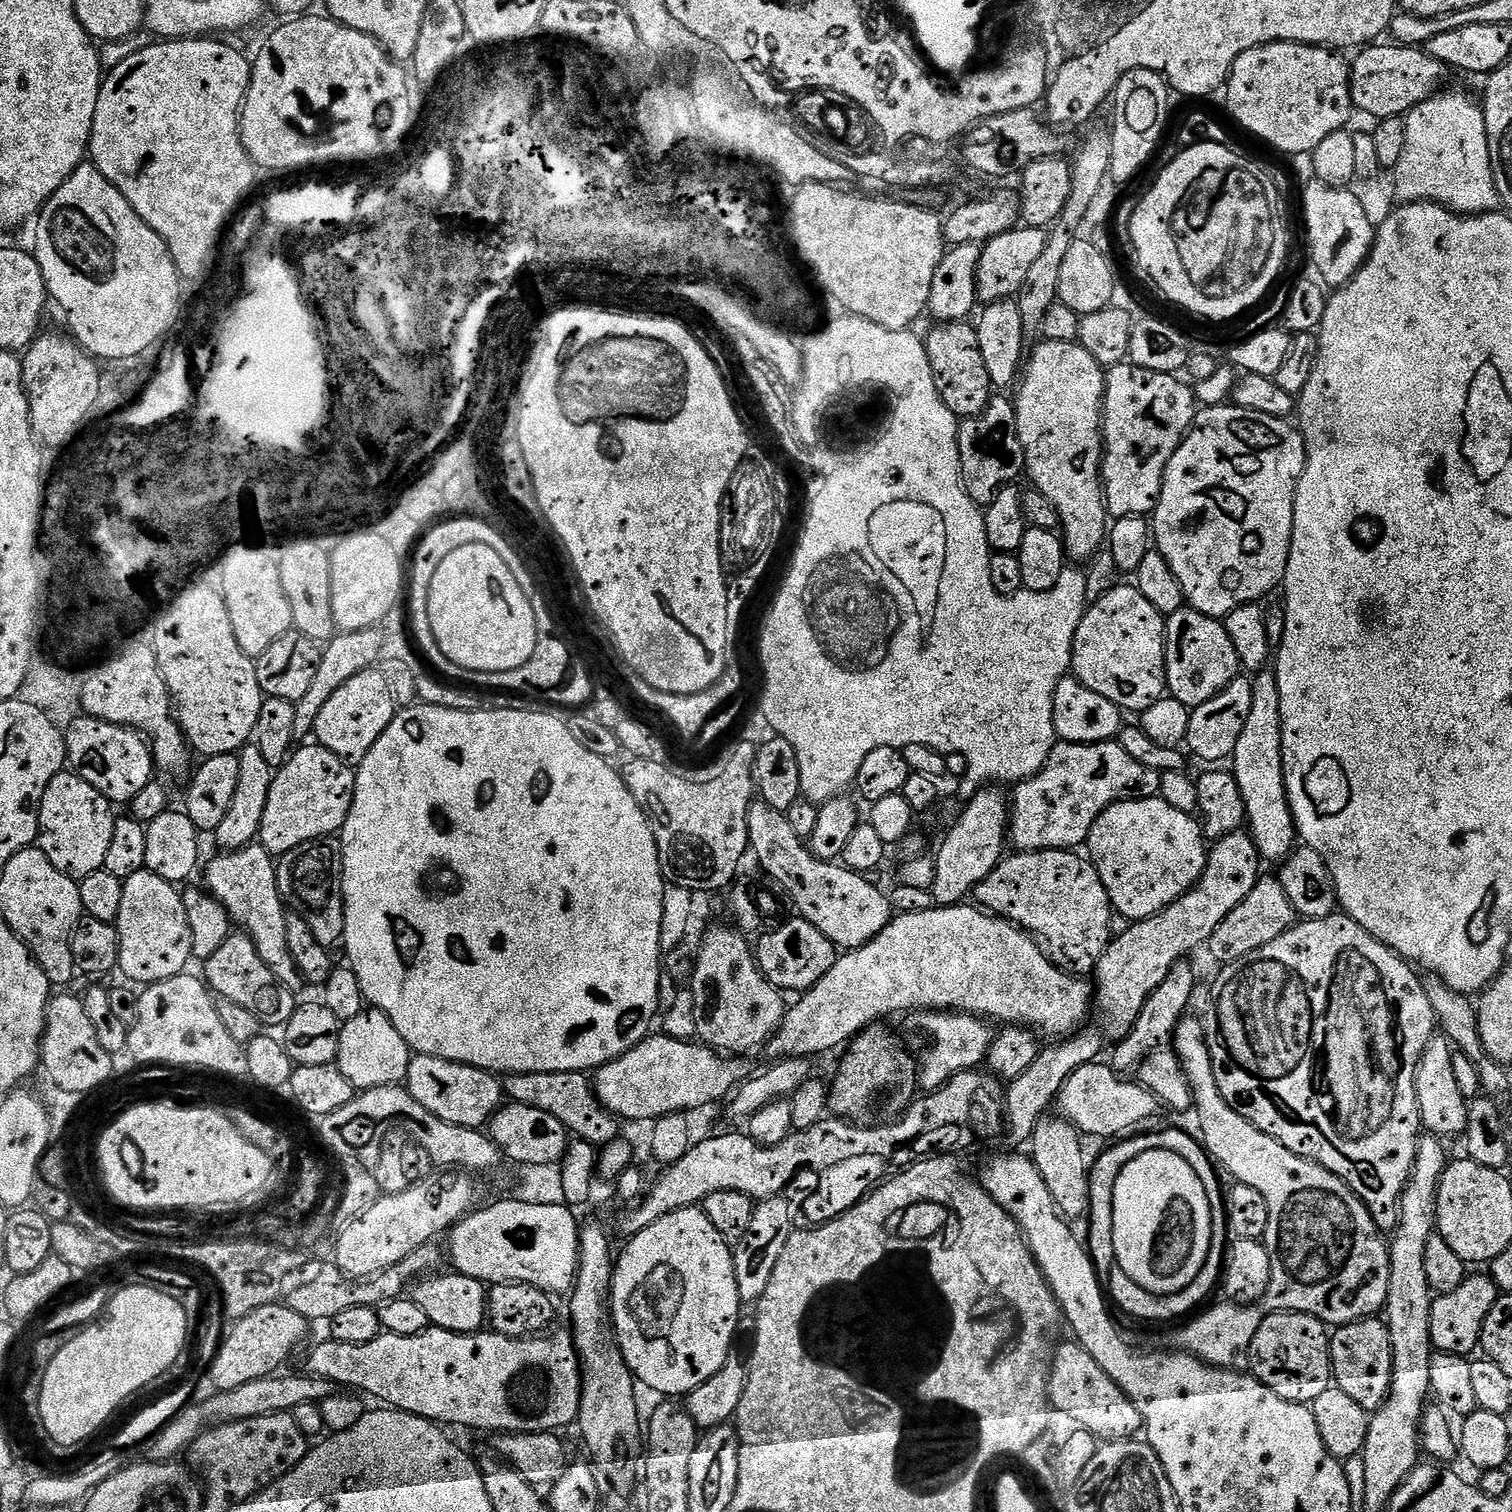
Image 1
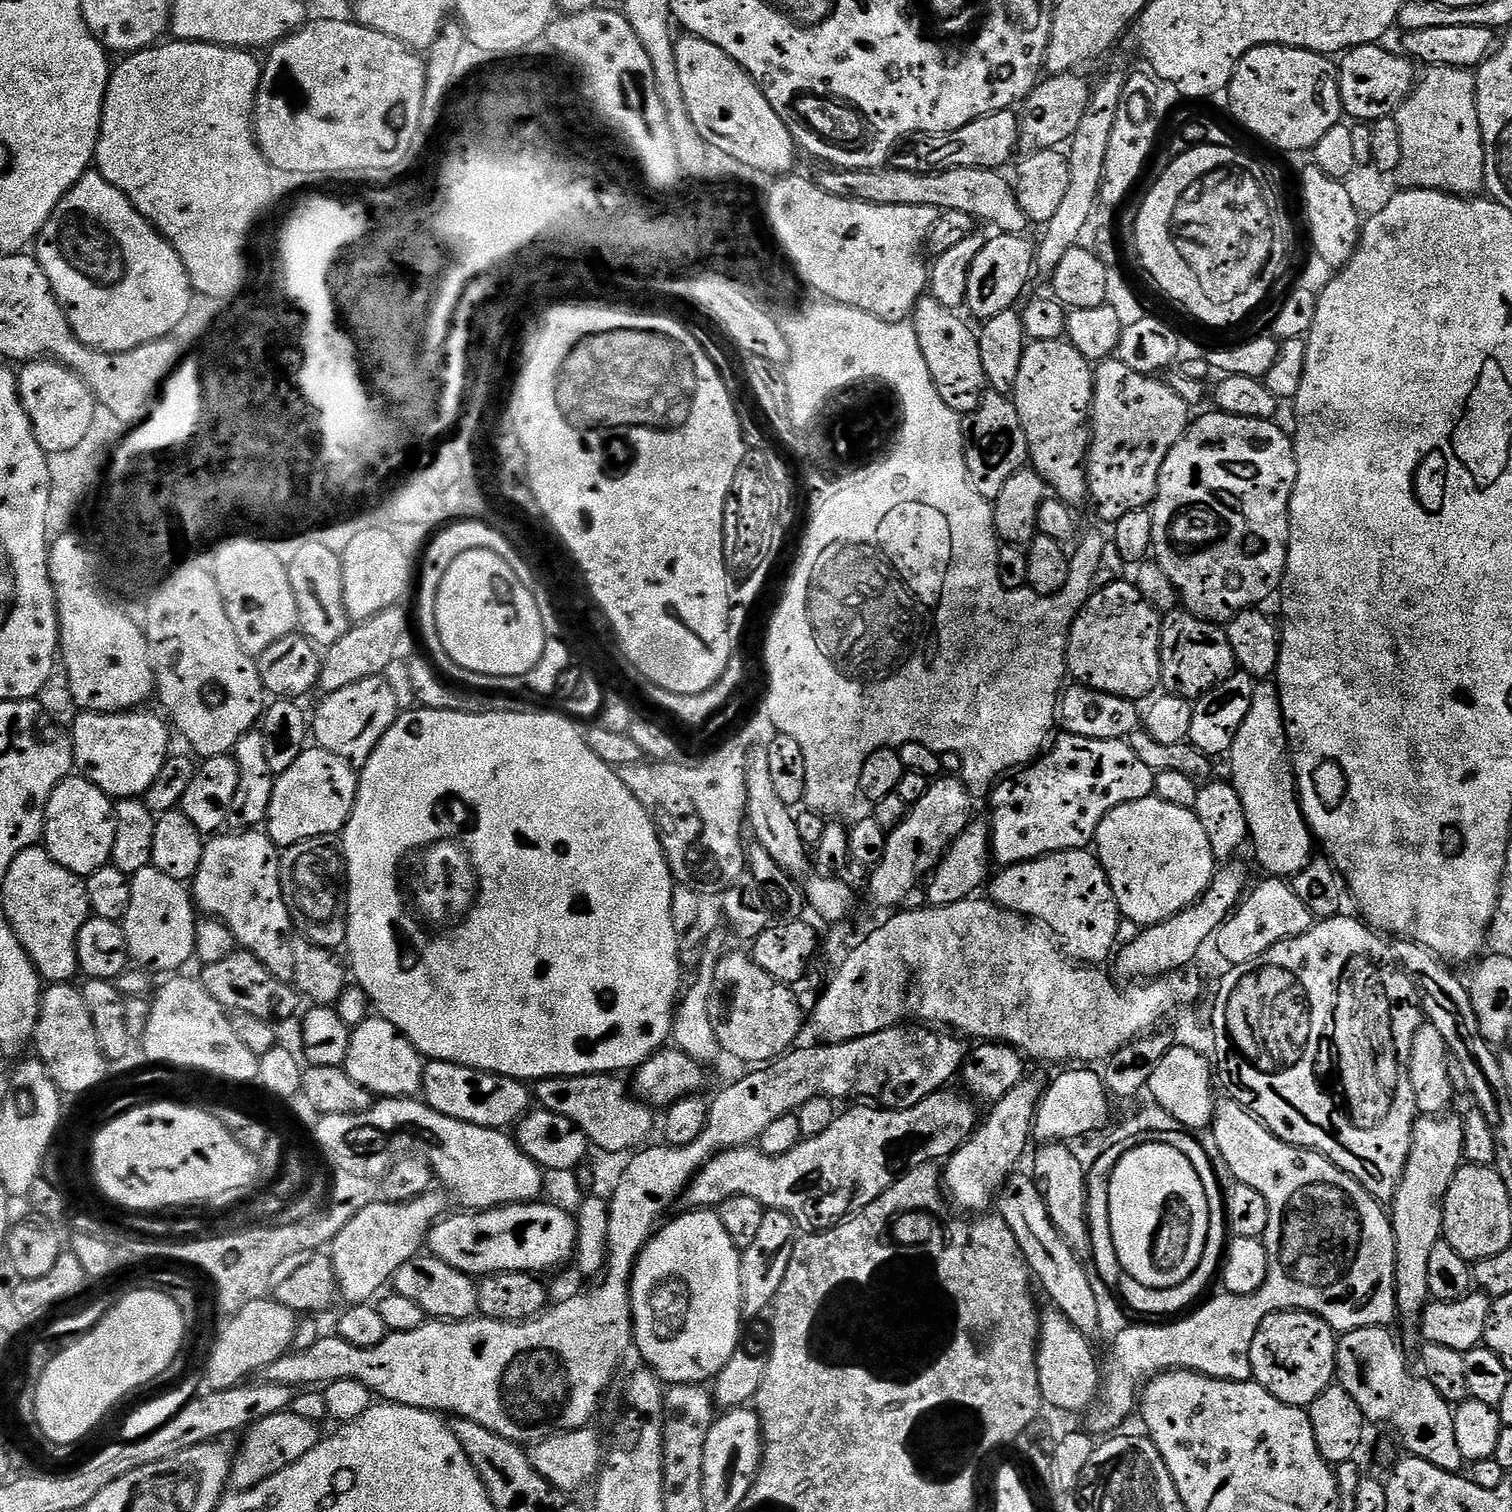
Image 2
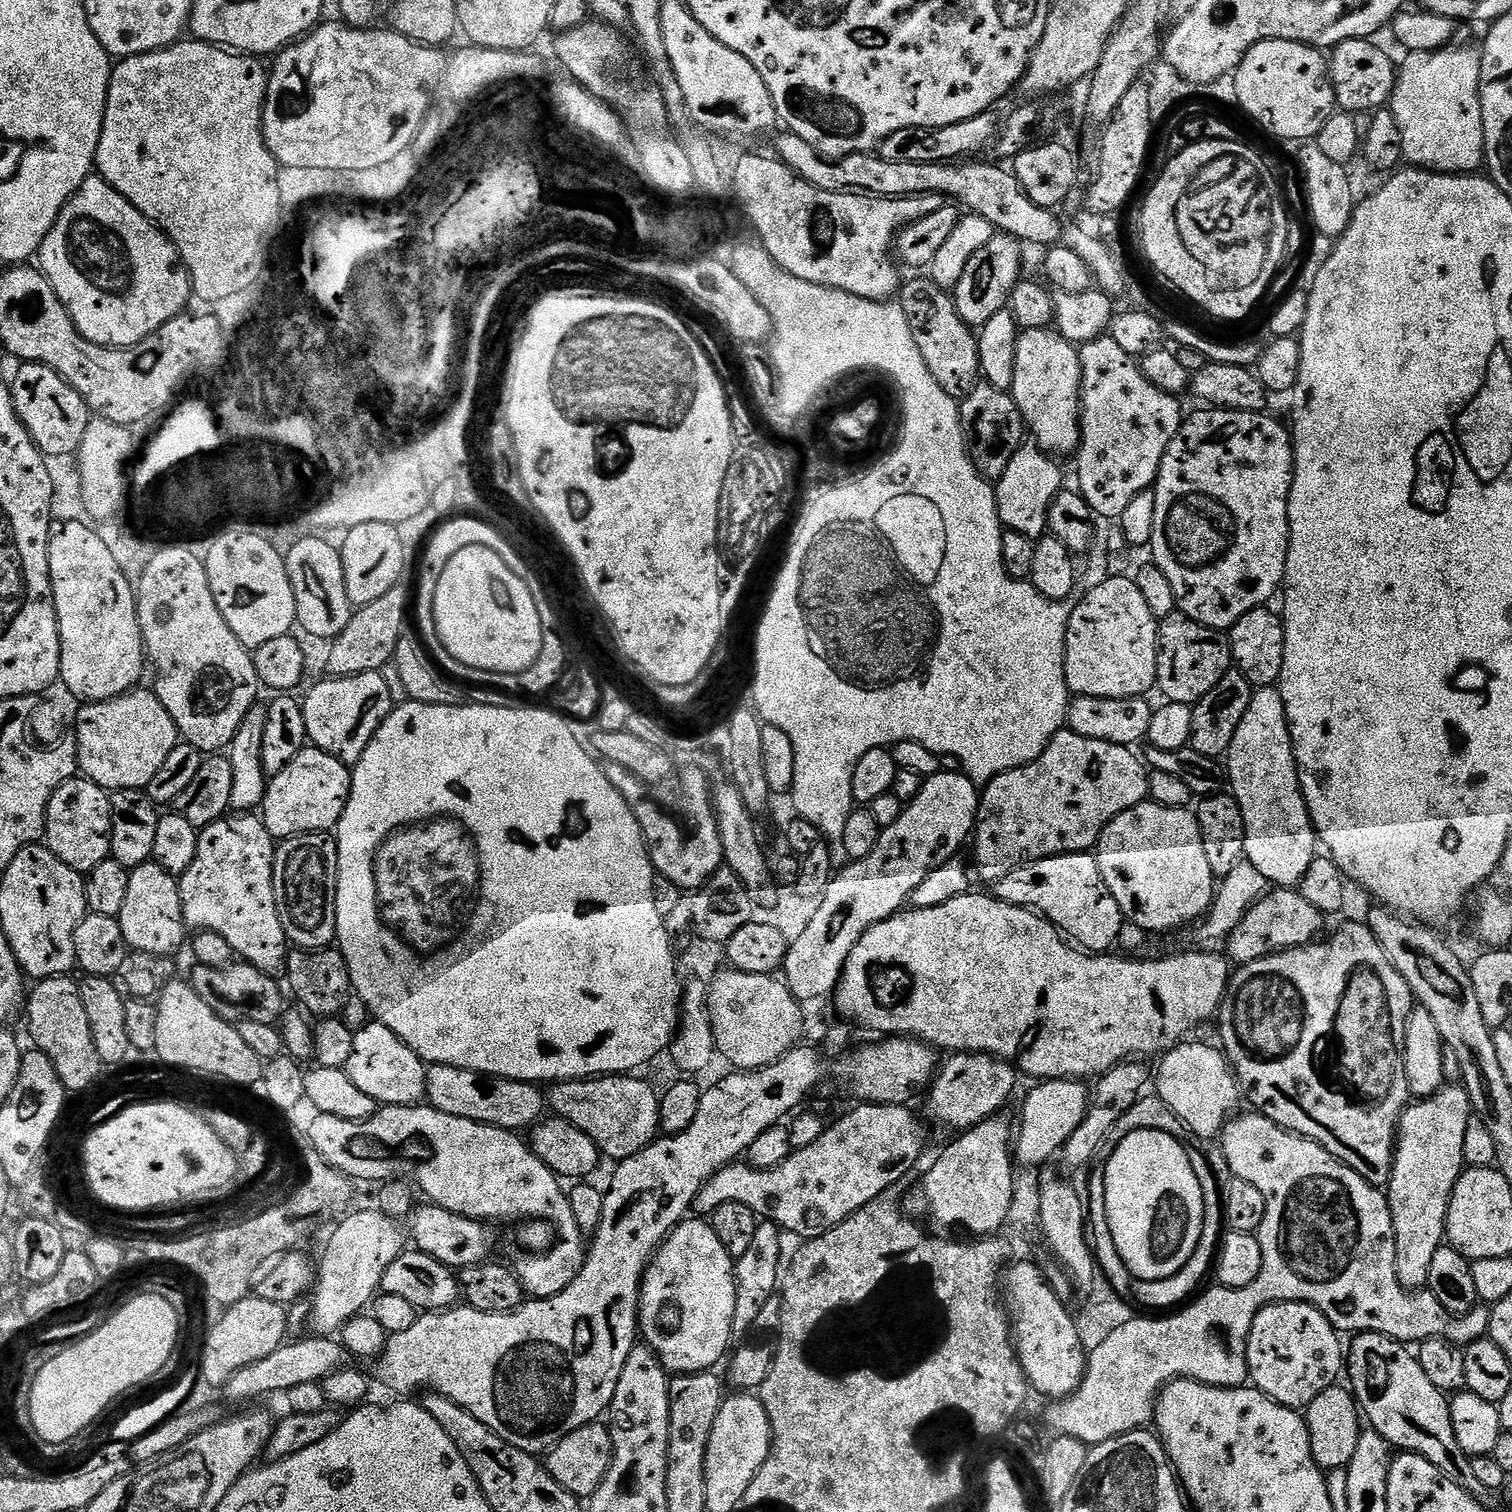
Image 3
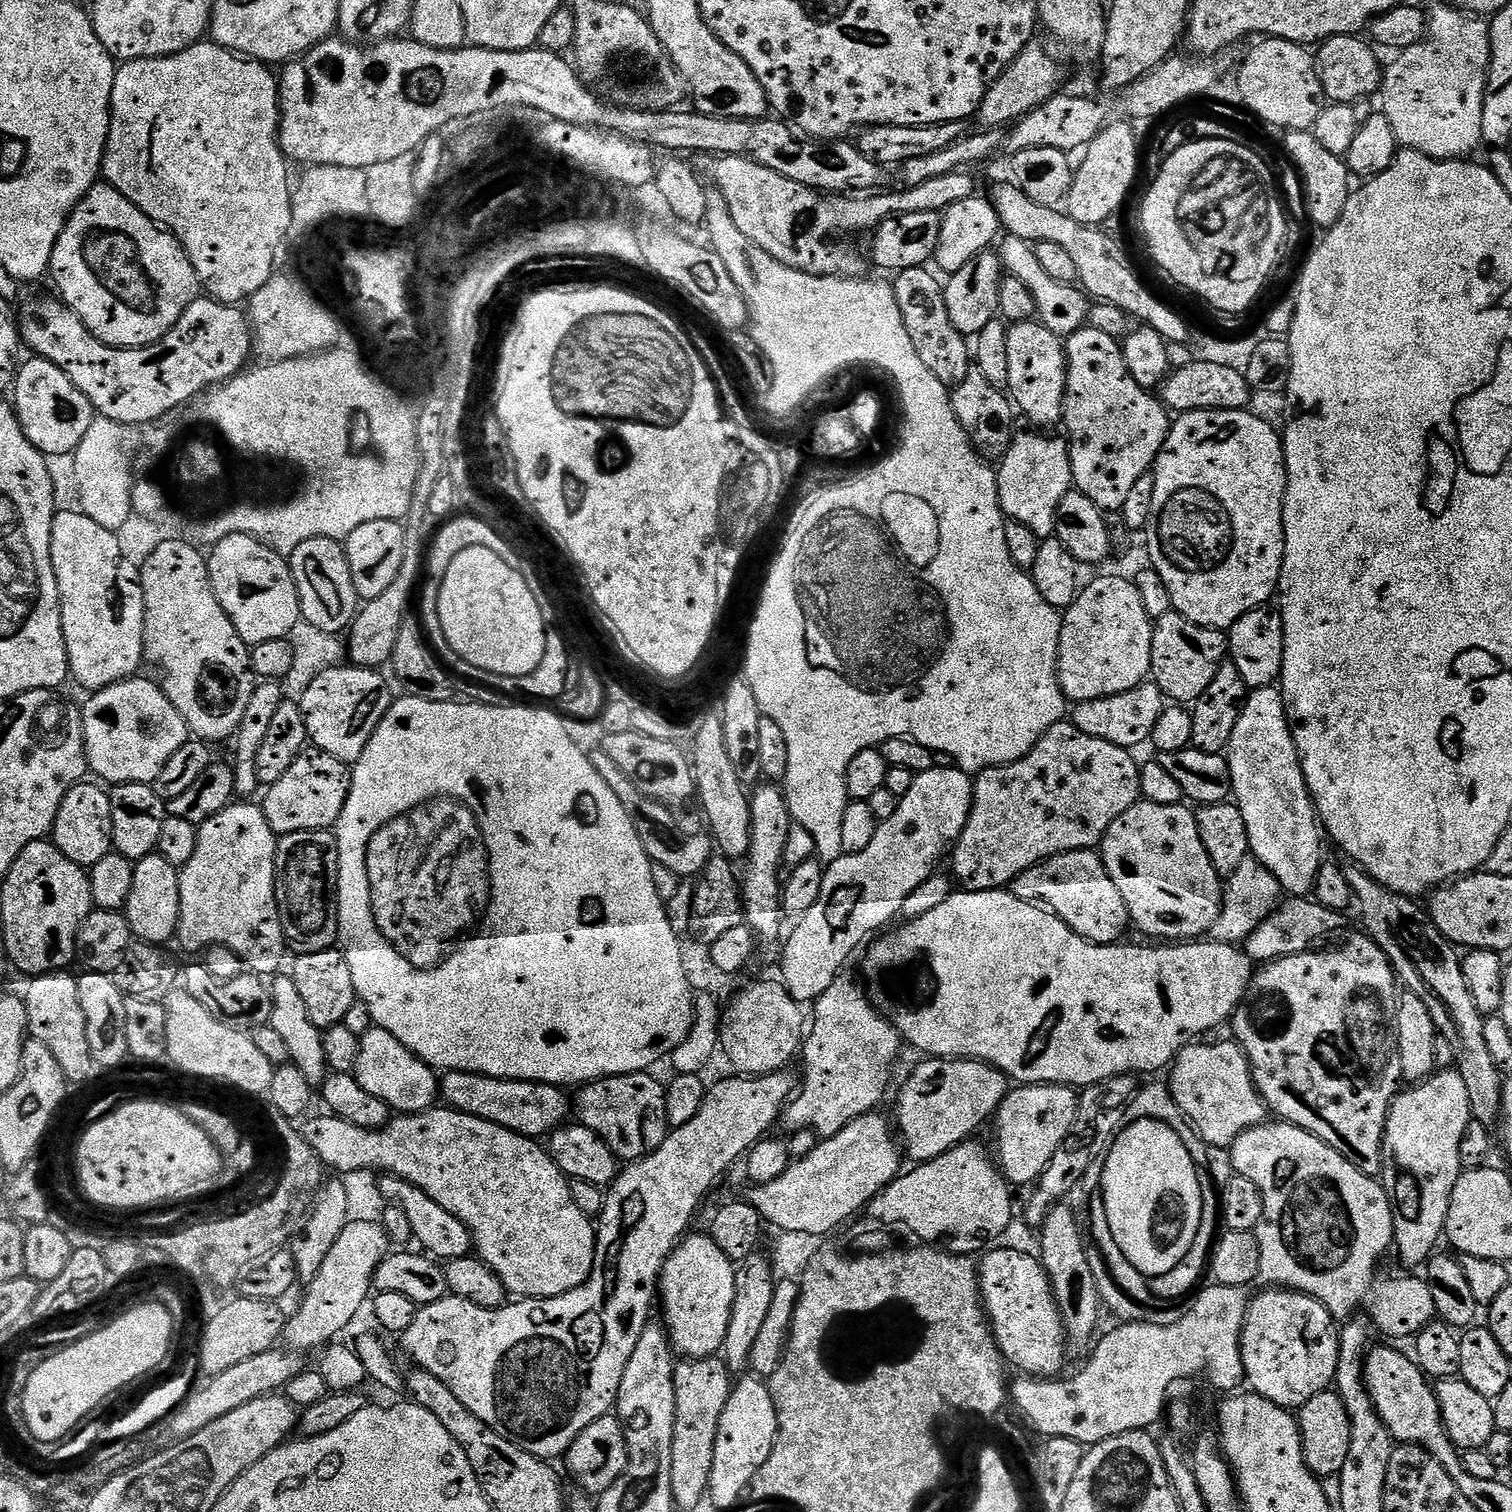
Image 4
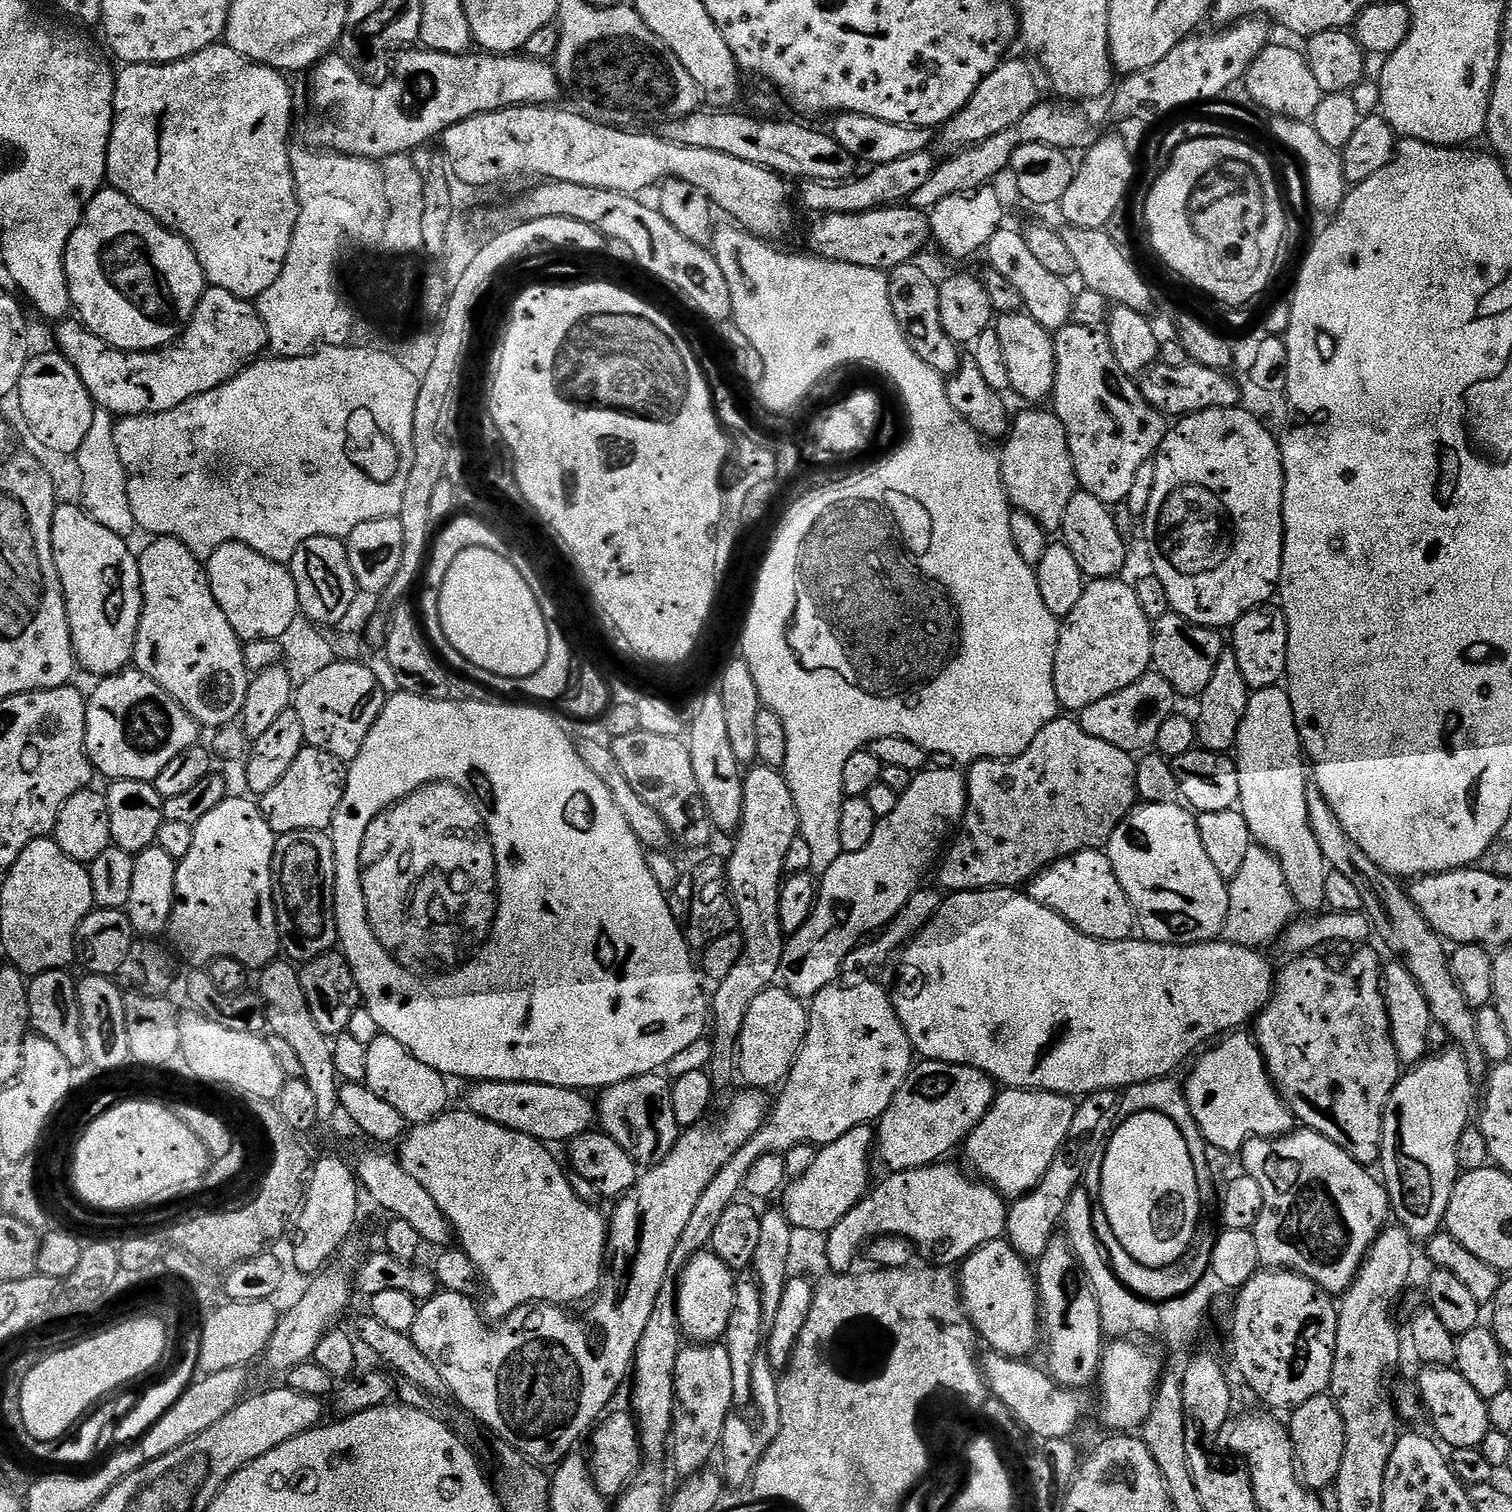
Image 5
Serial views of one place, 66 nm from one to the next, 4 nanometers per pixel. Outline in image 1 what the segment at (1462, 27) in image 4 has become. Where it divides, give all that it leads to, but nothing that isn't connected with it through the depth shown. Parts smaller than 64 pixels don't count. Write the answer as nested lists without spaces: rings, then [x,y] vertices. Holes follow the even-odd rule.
[[[1441,91],[1403,117],[1406,150],[1395,166],[1397,201],[1431,202],[1461,214],[1495,212],[1501,207],[1490,162],[1484,109],[1460,92]]]

